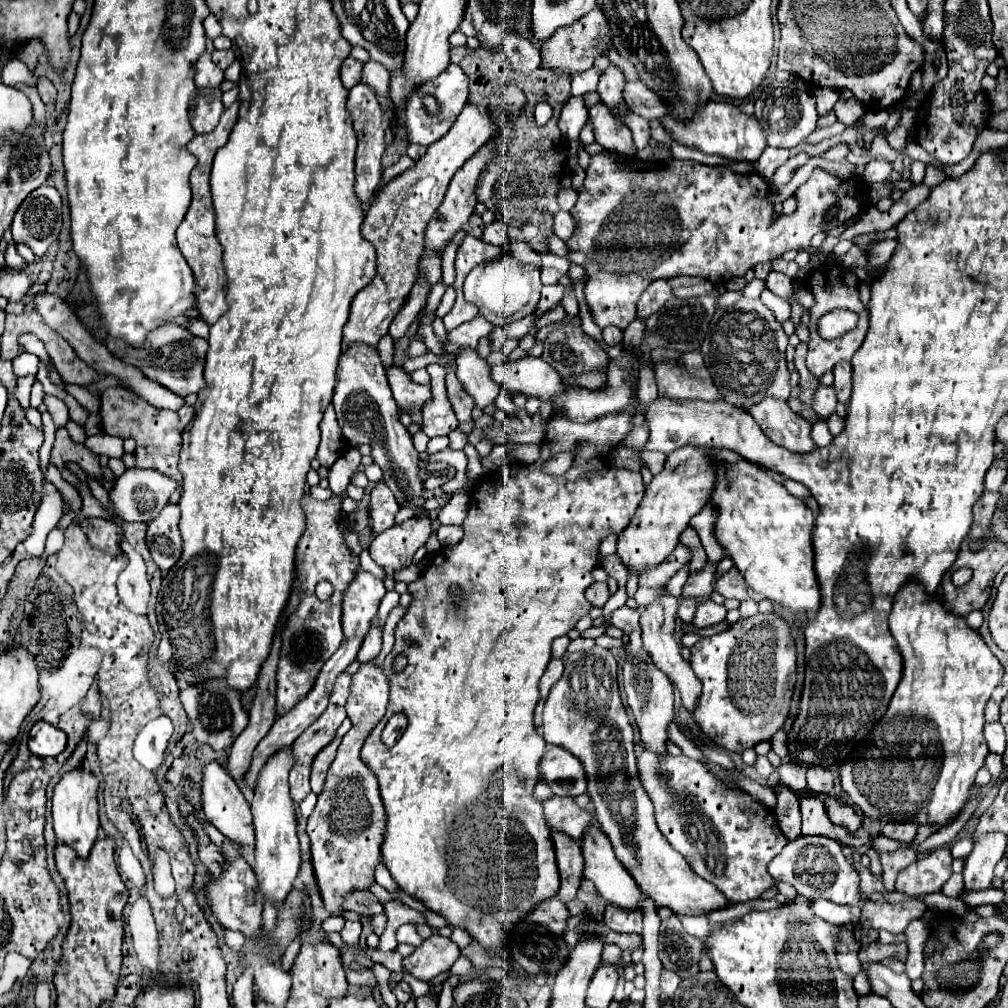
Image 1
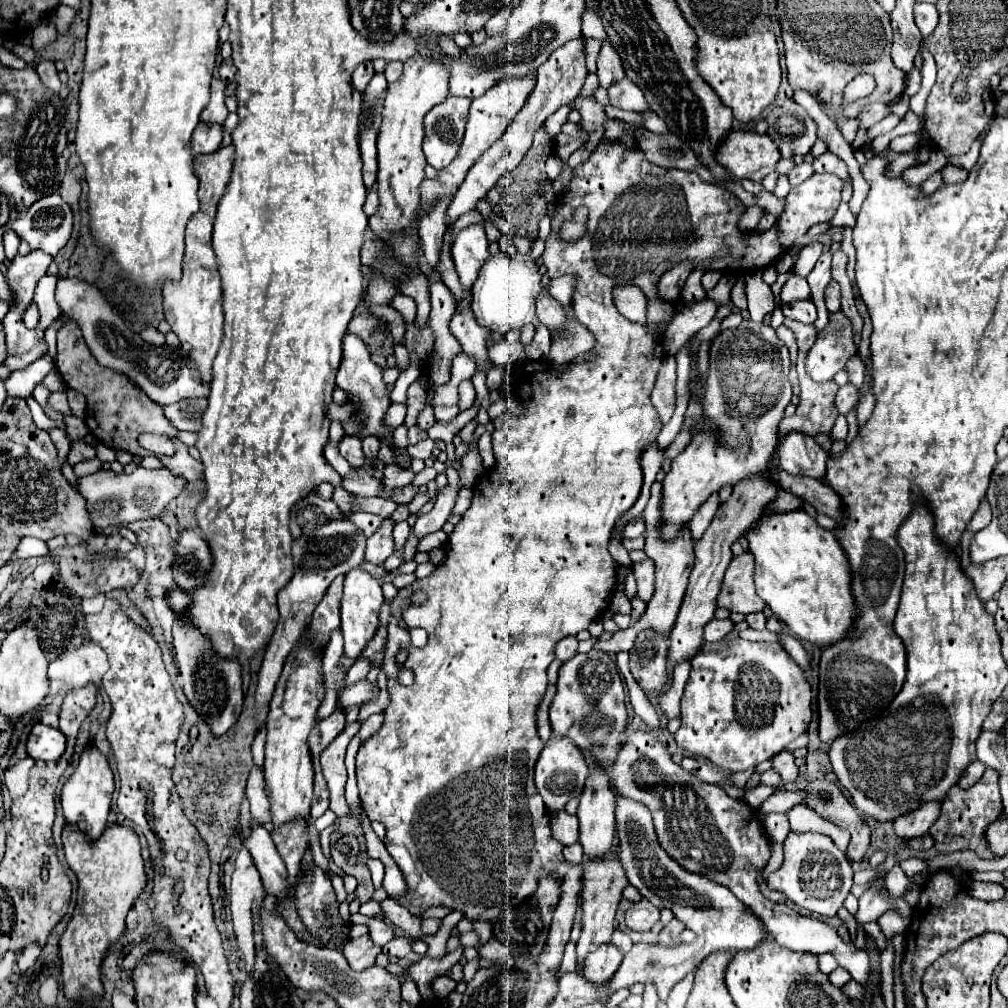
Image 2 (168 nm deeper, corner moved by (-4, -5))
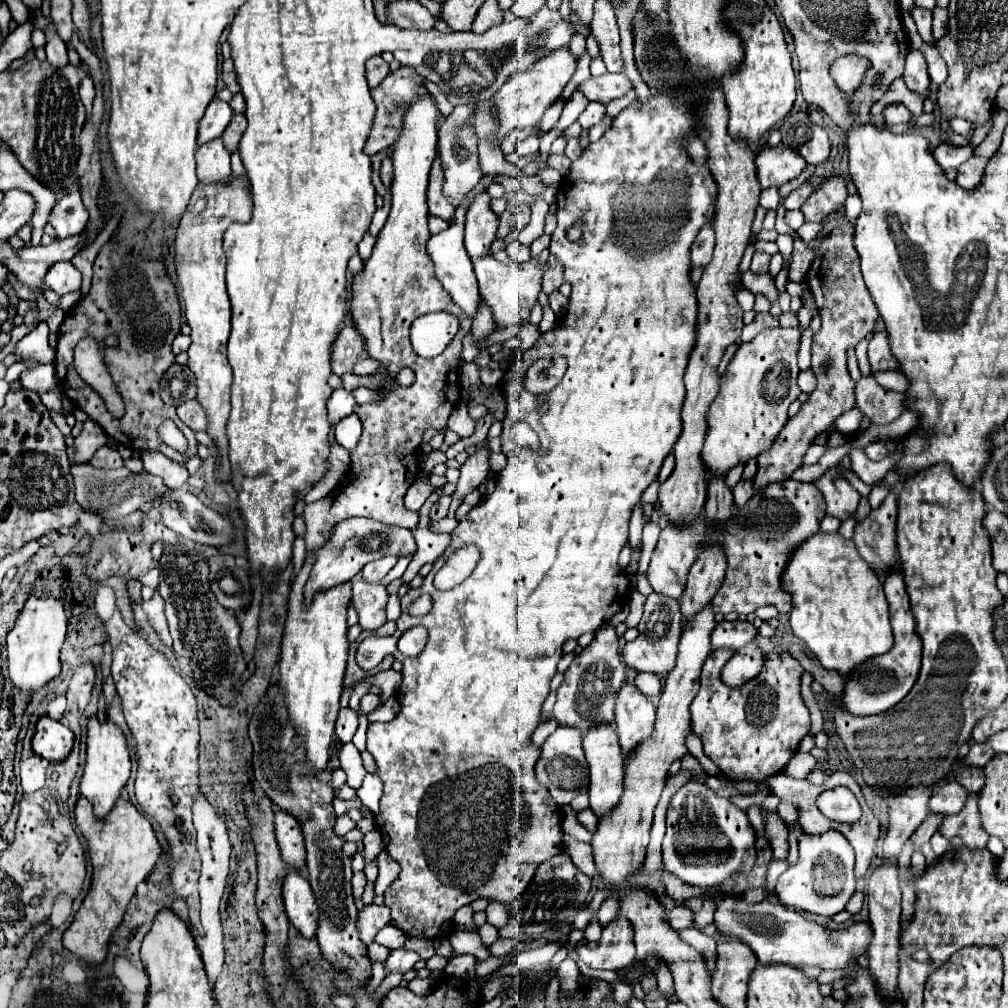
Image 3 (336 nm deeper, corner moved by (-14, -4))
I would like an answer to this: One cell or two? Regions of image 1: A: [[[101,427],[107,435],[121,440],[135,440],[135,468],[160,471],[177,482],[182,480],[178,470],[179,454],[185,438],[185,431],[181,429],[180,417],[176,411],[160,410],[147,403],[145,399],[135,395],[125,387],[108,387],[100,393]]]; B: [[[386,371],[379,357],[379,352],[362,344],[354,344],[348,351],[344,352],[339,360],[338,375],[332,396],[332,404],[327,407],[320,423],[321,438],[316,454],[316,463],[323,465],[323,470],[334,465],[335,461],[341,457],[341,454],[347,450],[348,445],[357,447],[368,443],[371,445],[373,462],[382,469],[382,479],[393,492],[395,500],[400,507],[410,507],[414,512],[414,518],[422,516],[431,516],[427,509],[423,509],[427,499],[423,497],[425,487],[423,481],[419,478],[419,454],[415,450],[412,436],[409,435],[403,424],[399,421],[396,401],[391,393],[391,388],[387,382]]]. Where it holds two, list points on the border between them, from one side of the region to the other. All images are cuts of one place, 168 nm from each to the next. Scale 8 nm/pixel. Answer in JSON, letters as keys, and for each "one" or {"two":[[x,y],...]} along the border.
{"A":"one","B":{"two":[[332,403],[338,426],[347,445]]}}

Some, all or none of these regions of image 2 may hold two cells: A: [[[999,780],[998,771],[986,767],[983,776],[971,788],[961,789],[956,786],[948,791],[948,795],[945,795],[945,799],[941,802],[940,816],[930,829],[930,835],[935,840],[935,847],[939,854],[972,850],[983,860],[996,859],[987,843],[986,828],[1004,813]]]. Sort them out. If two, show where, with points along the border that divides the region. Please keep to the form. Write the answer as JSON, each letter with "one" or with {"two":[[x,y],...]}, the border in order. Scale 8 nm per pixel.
{"A":"one"}

